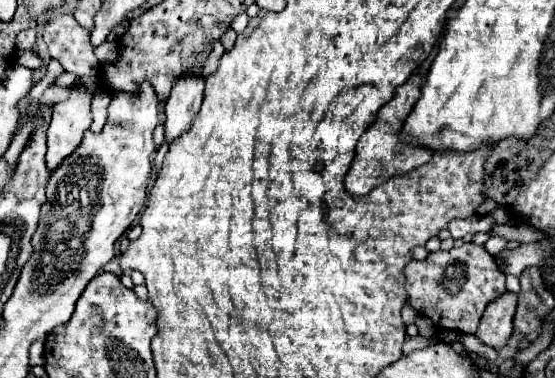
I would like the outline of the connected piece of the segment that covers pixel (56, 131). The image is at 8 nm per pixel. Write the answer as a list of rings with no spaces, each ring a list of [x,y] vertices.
[[[77,77],[69,87],[69,95],[63,103],[53,107],[53,119],[47,131],[47,169],[53,171],[67,155],[81,143],[85,129],[91,127],[91,103],[93,93]]]

